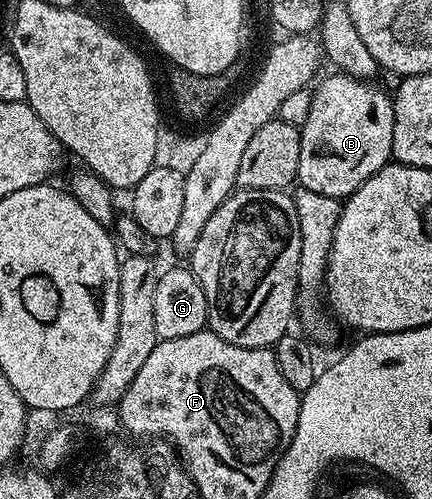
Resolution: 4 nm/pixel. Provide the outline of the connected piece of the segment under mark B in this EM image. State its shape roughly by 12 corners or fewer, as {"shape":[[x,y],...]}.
{"shape":[[318,81],[298,187],[342,201],[391,160],[392,97]]}

